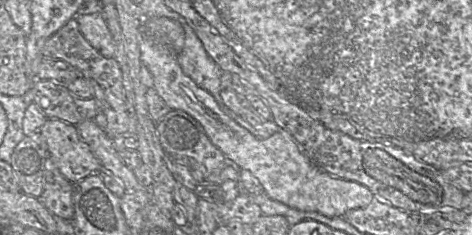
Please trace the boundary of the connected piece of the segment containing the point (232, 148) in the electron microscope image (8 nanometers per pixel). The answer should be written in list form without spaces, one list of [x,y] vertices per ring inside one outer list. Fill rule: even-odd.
[[[143,34],[140,40],[141,62],[153,77],[153,88],[165,103],[172,109],[187,112],[203,126],[211,142],[242,169],[249,170],[260,182],[264,193],[271,199],[280,201],[292,208],[302,211],[315,211],[327,217],[342,217],[347,211],[367,206],[374,194],[366,186],[335,177],[317,166],[301,149],[290,132],[280,129],[267,138],[259,138],[240,125],[235,119],[223,111],[216,98],[205,89],[199,87],[187,76],[178,64],[175,52],[167,45]]]

